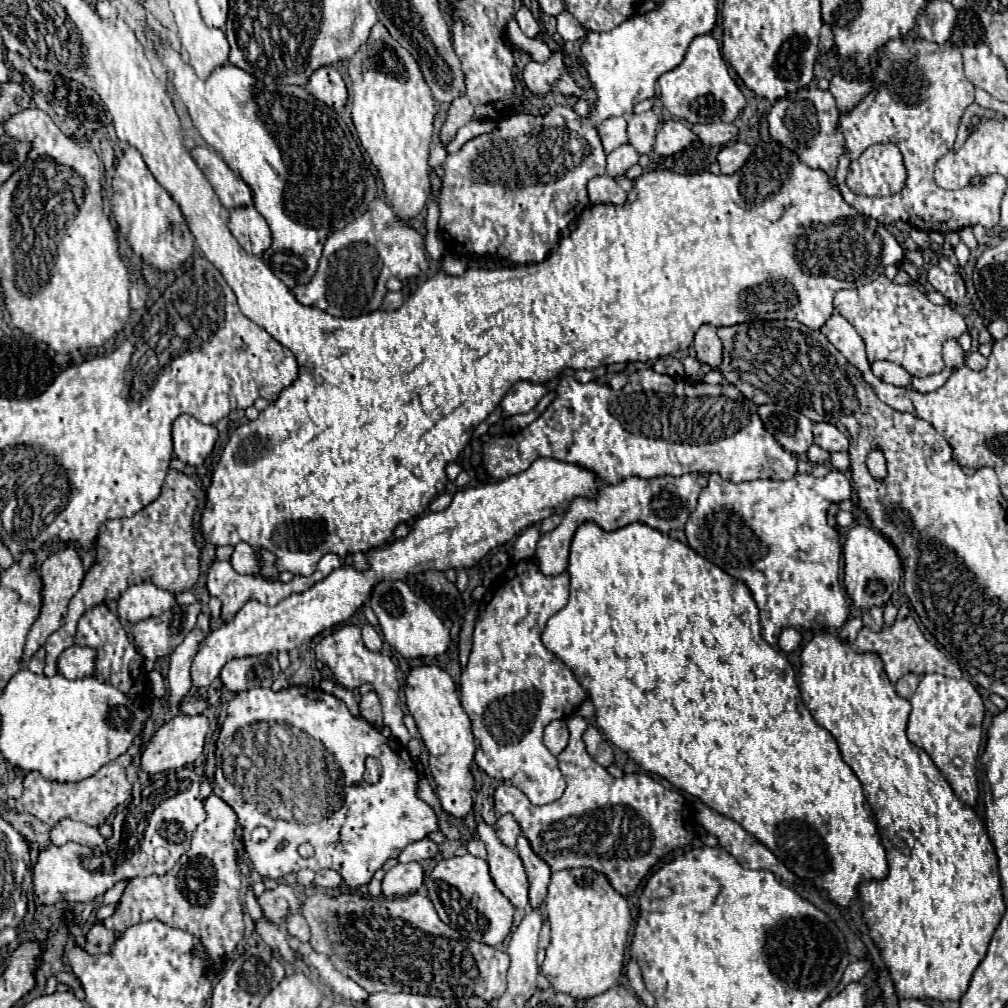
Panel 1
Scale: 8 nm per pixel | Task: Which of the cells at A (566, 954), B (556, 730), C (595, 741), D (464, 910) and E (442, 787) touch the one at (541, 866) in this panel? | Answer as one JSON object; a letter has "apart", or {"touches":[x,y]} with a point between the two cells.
{"A":{"touches":[547,889]},"B":"apart","C":"apart","D":"apart","E":"apart"}

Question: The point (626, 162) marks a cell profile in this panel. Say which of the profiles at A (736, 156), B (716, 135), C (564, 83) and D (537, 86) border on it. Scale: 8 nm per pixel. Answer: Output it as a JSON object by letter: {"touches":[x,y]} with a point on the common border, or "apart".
{"A":"apart","B":"apart","C":"apart","D":"apart"}

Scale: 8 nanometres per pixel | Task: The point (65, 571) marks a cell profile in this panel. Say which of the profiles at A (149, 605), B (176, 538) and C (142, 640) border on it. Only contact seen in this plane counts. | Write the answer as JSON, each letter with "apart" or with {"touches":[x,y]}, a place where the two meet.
{"A":"apart","B":{"touches":[66,610]},"C":"apart"}

